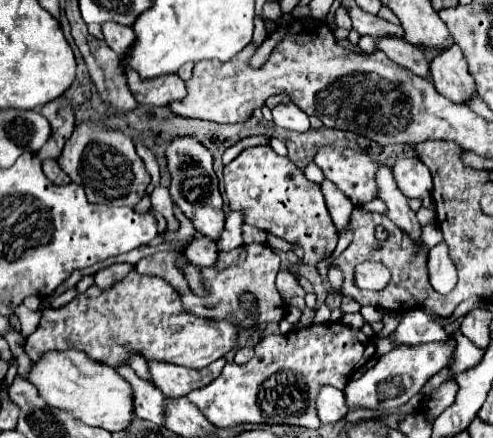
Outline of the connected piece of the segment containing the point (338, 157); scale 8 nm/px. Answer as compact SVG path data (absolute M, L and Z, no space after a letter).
M329 146L317 152L315 164L319 164L325 178L331 180L355 206L377 198L373 182L377 162L367 154Z

